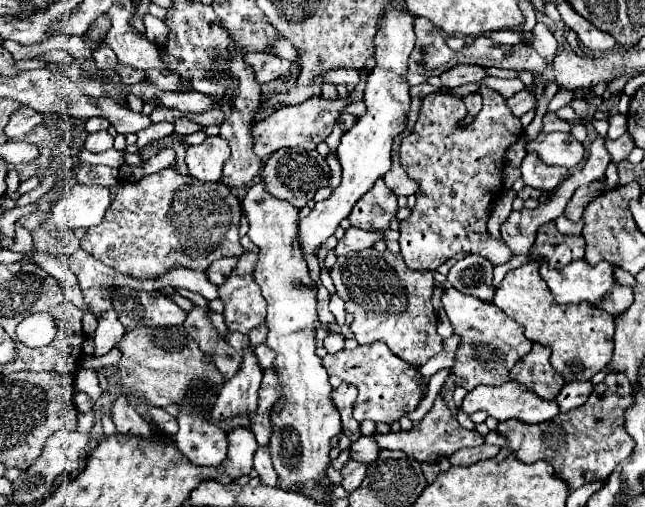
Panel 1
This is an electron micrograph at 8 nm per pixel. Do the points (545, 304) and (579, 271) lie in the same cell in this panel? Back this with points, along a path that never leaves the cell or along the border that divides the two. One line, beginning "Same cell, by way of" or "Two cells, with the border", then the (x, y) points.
Two cells, with the border (537, 261), (540, 265), (540, 274), (548, 283), (549, 289), (557, 303), (578, 305), (585, 302), (597, 310)

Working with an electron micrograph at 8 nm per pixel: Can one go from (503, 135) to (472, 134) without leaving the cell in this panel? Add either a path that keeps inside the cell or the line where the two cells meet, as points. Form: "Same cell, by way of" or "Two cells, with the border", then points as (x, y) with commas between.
Same cell, by way of (503, 133)

